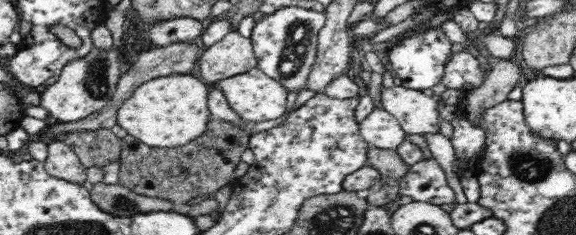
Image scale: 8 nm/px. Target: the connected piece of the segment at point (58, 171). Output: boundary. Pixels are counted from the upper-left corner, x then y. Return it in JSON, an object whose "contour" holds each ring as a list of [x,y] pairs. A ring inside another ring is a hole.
{"contour":[[[61,138],[51,139],[46,147],[48,154],[44,167],[47,172],[57,178],[83,184],[86,179],[85,169],[73,149]]]}

